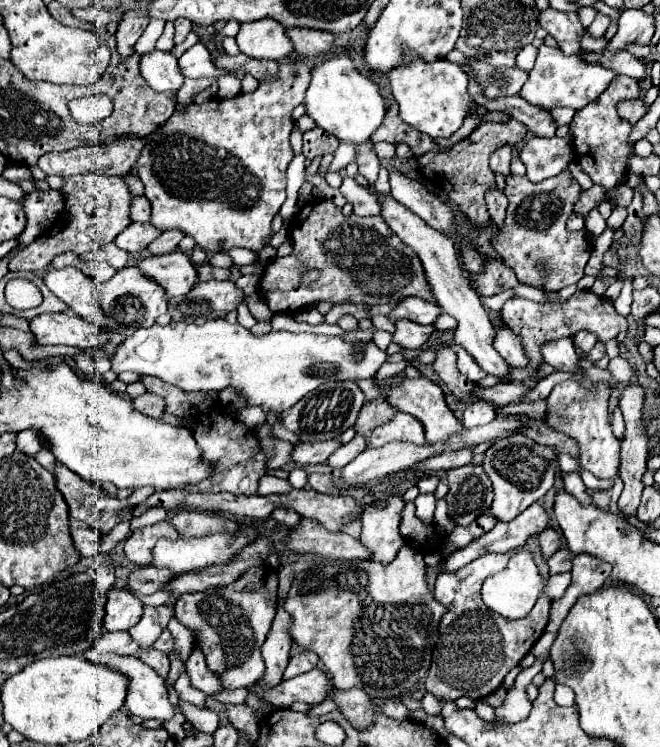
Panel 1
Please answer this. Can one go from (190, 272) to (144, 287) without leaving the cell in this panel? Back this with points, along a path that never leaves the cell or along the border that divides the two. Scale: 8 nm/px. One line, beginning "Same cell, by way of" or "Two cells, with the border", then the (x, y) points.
Two cells, with the border (135, 265), (141, 269), (145, 276), (161, 284), (165, 289), (168, 299)

